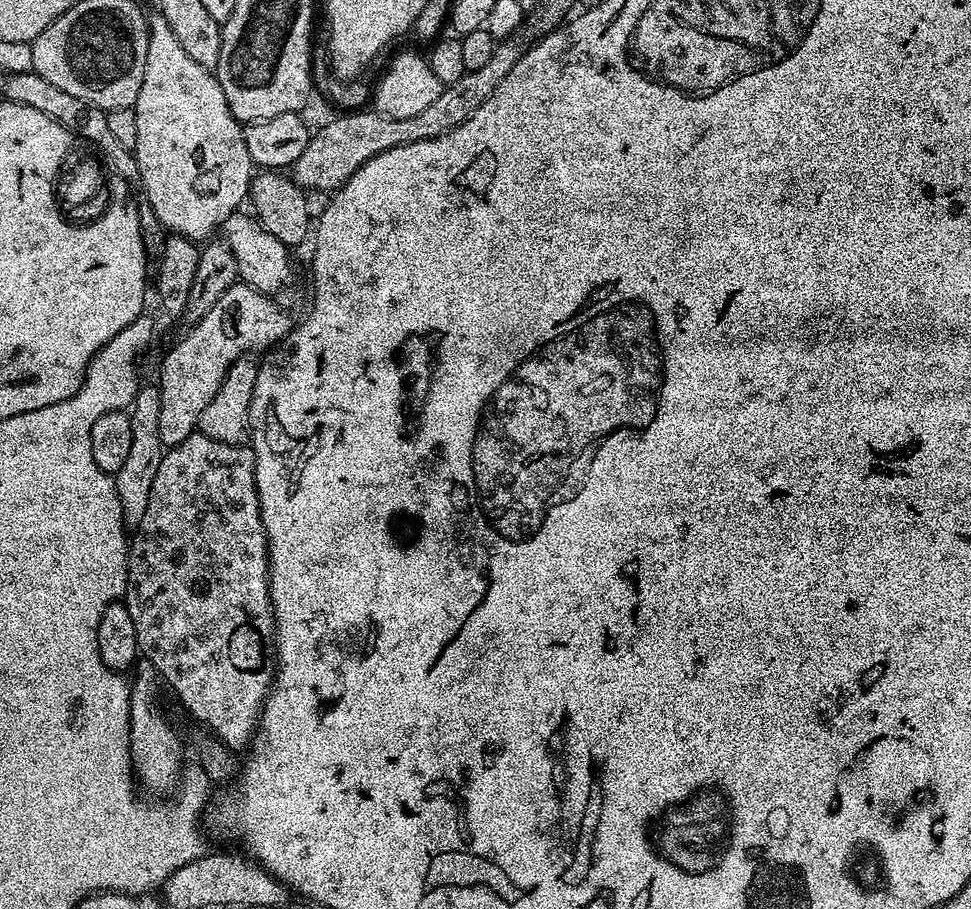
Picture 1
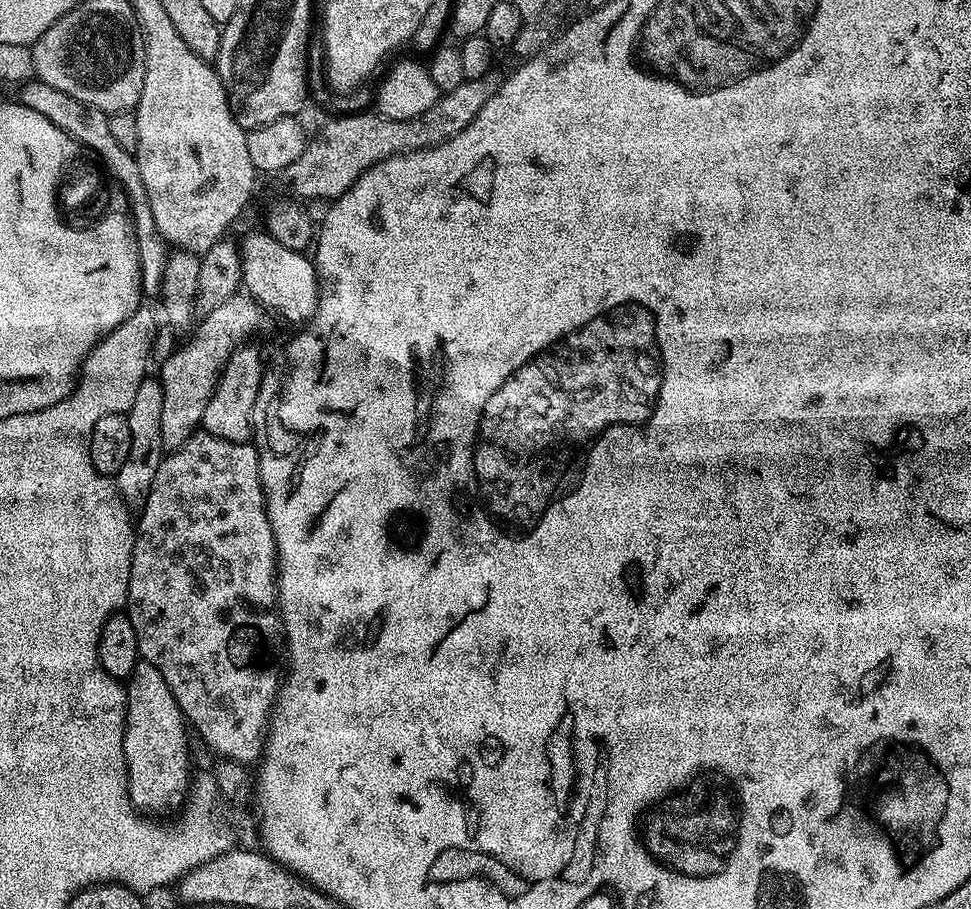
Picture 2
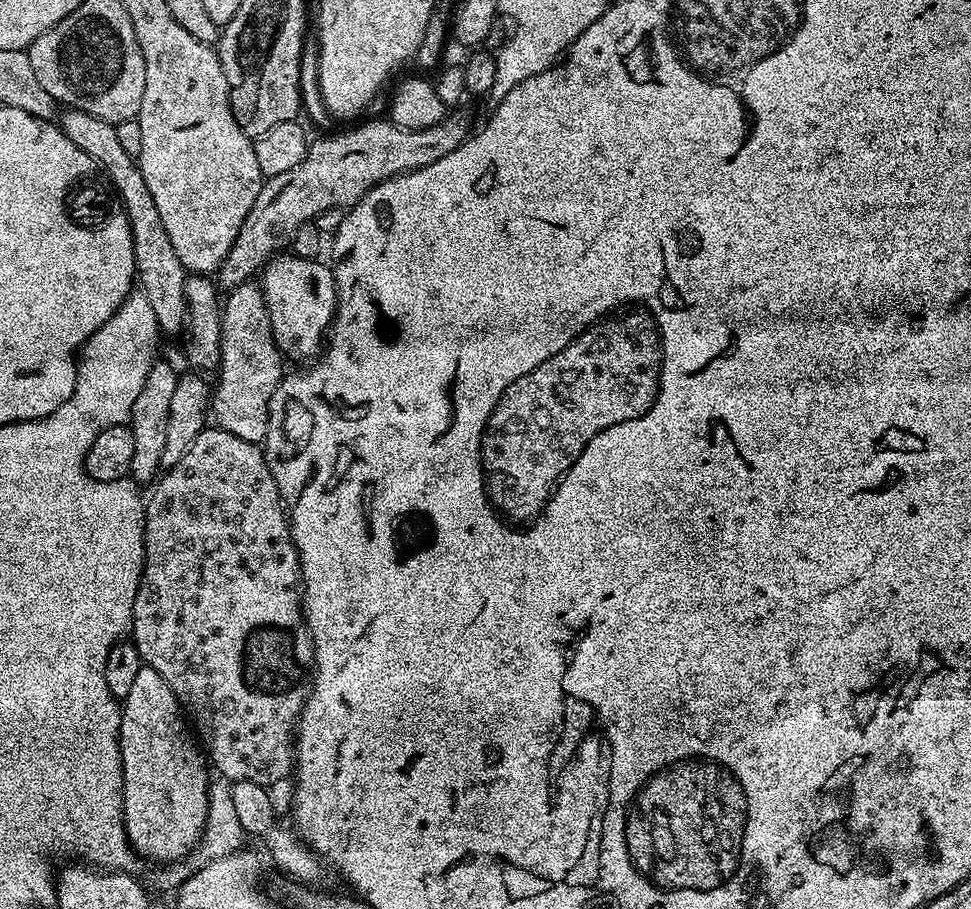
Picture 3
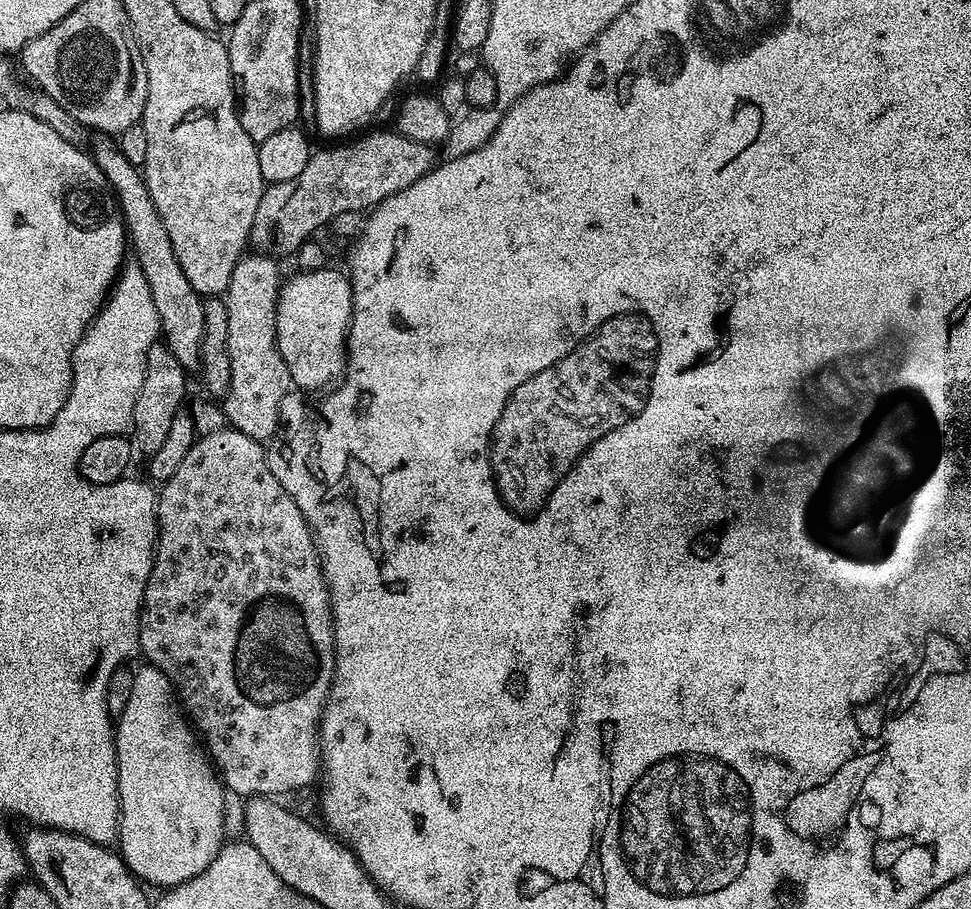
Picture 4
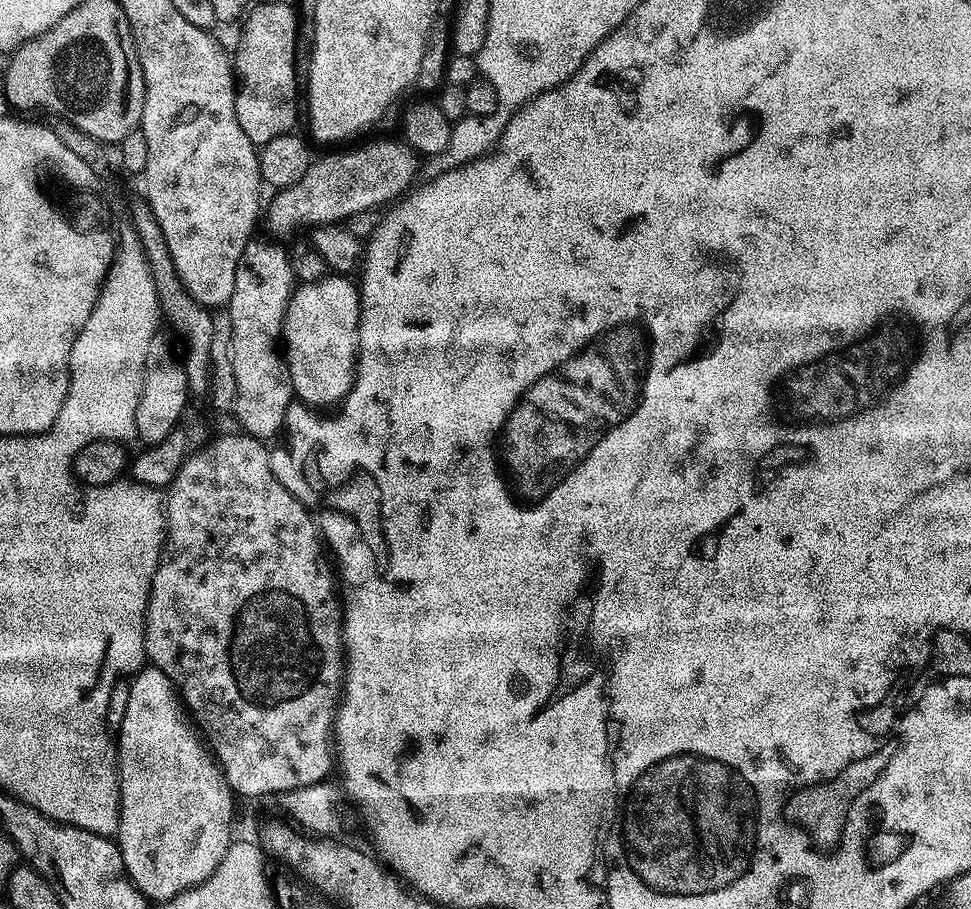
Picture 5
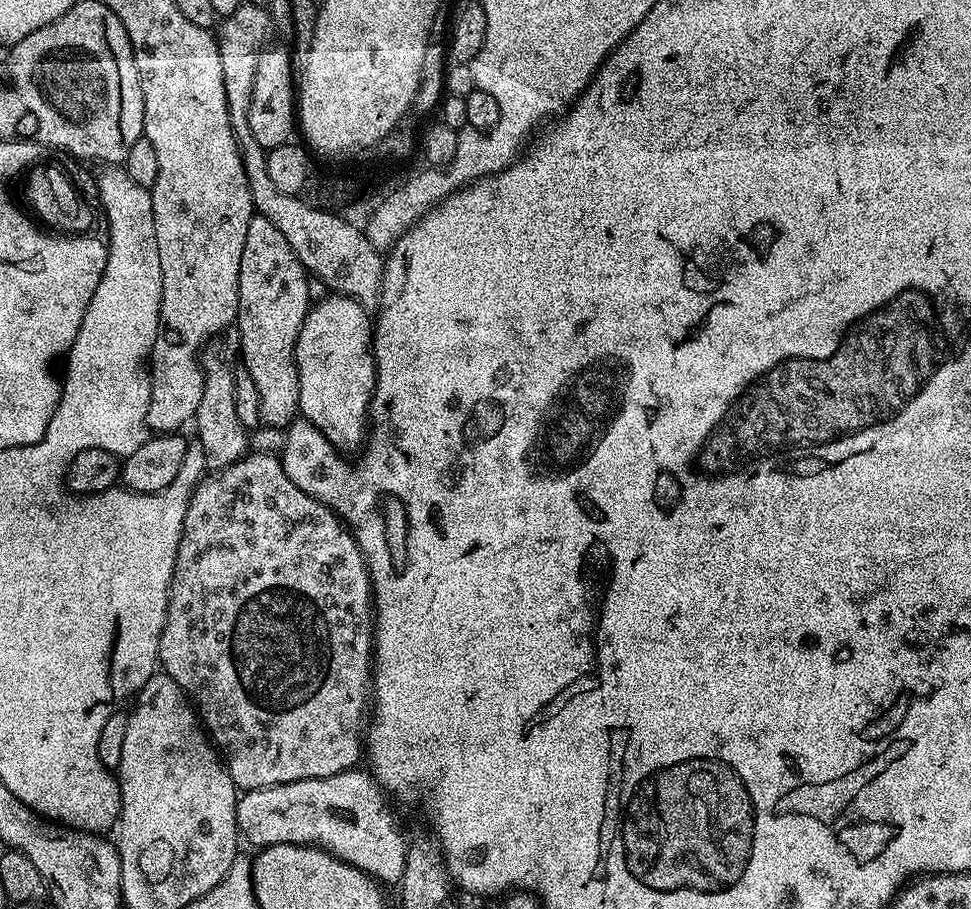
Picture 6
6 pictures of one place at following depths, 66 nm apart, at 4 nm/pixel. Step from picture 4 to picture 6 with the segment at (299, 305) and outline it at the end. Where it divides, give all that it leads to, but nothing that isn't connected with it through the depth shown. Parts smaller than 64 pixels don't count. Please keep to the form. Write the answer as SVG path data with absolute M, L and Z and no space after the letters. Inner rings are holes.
M328 294L317 304L315 301L309 307L298 334L299 415L310 421L333 448L344 454L365 443L366 429L370 424L368 407L376 388L376 358L370 347L373 336L374 324L369 309L339 294Z

